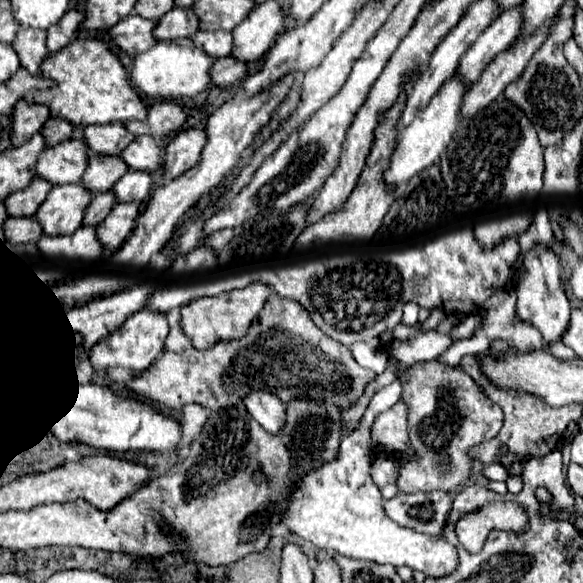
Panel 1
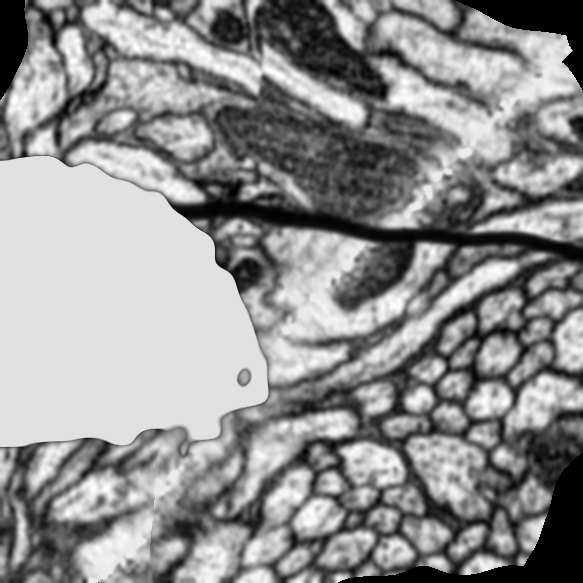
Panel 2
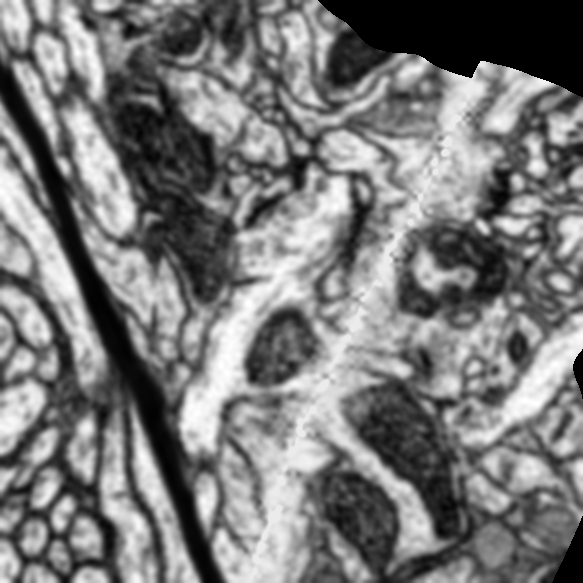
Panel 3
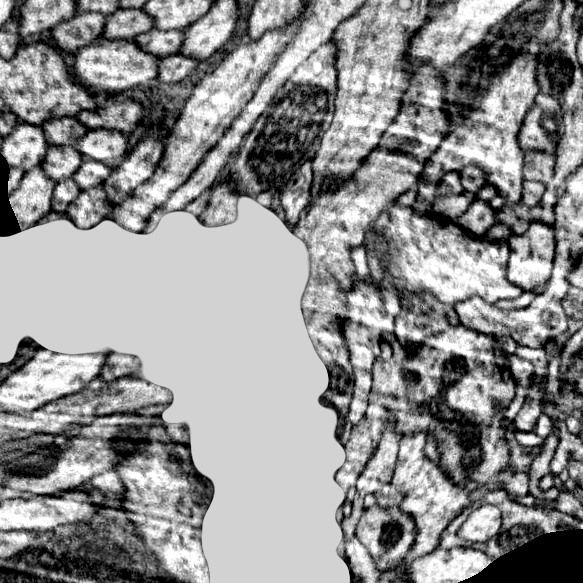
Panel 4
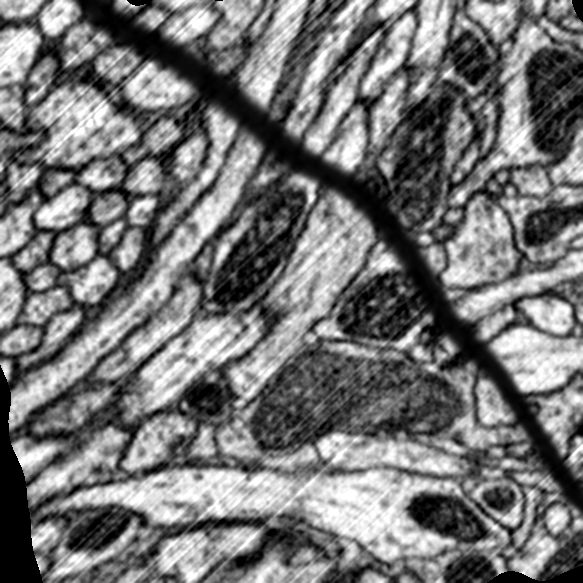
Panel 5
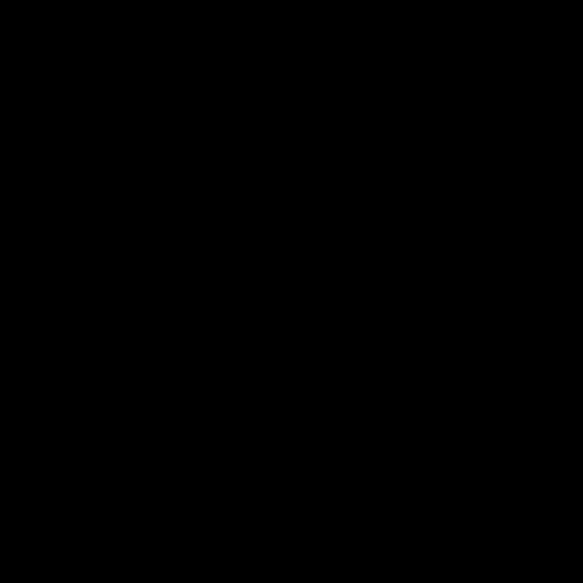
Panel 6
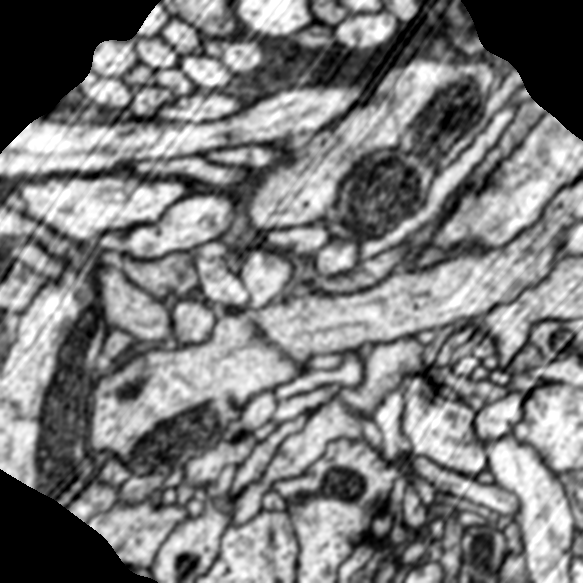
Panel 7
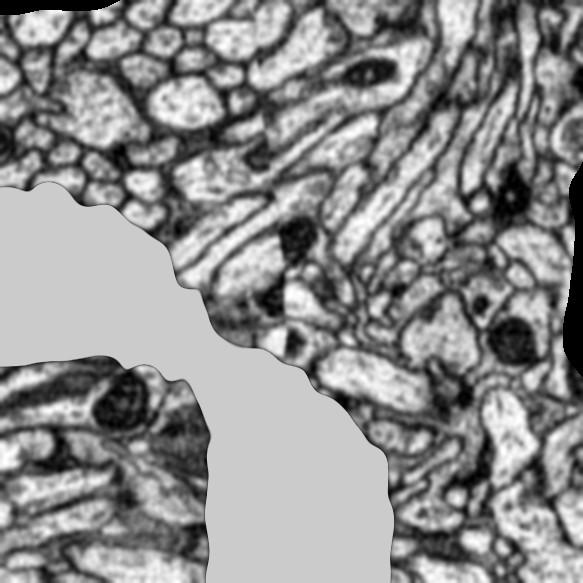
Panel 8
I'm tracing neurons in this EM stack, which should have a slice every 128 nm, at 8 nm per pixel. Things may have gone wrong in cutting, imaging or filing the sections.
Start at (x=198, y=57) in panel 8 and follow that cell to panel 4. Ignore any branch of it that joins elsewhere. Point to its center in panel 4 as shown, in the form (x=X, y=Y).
(x=124, y=25)

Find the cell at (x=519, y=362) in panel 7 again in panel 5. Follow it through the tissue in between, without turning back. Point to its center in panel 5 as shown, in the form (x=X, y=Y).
(x=532, y=182)

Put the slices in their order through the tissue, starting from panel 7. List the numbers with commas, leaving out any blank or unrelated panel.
7, 4, 3, 1, 5, 2, 8

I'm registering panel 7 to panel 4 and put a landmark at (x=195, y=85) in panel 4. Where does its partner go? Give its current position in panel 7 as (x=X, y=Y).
(x=340, y=69)

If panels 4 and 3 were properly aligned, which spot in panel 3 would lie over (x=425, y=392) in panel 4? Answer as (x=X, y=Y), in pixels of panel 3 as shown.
(x=402, y=279)

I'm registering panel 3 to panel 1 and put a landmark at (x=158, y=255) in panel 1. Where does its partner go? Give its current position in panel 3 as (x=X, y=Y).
(x=152, y=494)

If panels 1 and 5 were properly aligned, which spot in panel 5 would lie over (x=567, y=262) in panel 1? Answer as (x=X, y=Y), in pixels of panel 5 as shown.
(x=546, y=261)

